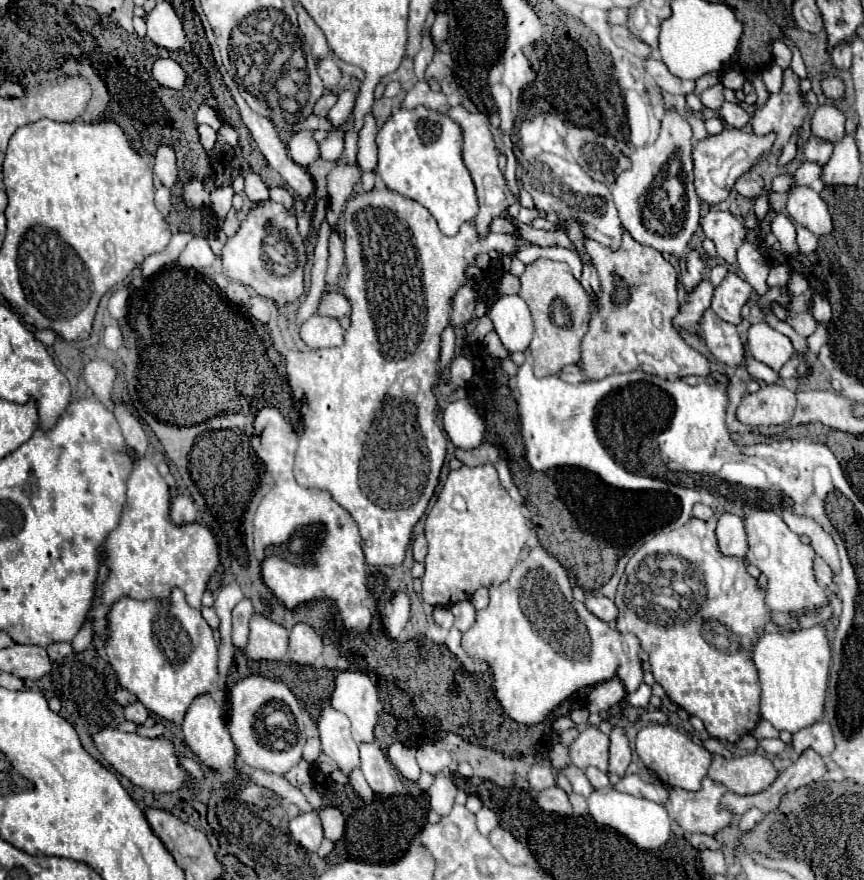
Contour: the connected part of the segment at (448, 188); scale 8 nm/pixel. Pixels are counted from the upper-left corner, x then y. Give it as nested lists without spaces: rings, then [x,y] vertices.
[[[396,109],[390,113],[376,137],[378,175],[384,185],[424,205],[444,235],[456,235],[460,225],[478,213],[472,177],[462,163],[462,129],[446,113],[426,109]]]

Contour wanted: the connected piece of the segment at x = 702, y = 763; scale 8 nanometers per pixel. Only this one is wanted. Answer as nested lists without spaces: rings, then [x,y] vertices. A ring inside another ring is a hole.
[[[648,725],[636,735],[636,753],[640,761],[658,775],[658,779],[668,787],[680,787],[684,791],[698,791],[702,779],[708,773],[712,755],[702,747],[692,743],[684,733],[672,729],[670,725]]]

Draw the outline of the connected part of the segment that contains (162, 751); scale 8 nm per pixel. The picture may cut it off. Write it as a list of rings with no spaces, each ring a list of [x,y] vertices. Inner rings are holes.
[[[106,727],[94,733],[92,741],[110,767],[114,767],[120,775],[124,775],[134,785],[146,791],[170,793],[170,791],[180,789],[182,783],[188,779],[186,771],[178,763],[174,745],[166,739],[146,739],[146,737],[140,737],[138,733],[124,733],[124,731]]]

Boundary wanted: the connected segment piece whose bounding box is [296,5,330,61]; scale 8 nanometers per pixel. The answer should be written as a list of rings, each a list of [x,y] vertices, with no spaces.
[[[296,5],[296,11],[298,11],[298,23],[300,23],[300,31],[304,33],[304,41],[308,43],[310,51],[312,51],[312,57],[316,61],[322,61],[324,57],[330,55],[330,45],[324,37],[324,33],[320,31],[320,27],[316,27],[316,23],[312,23],[310,15],[300,7]]]

